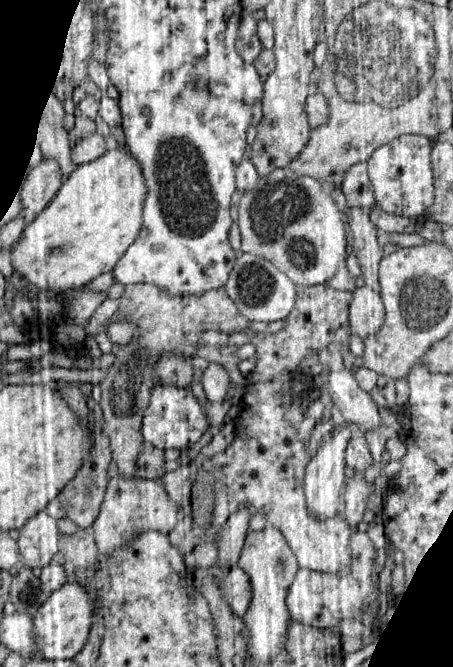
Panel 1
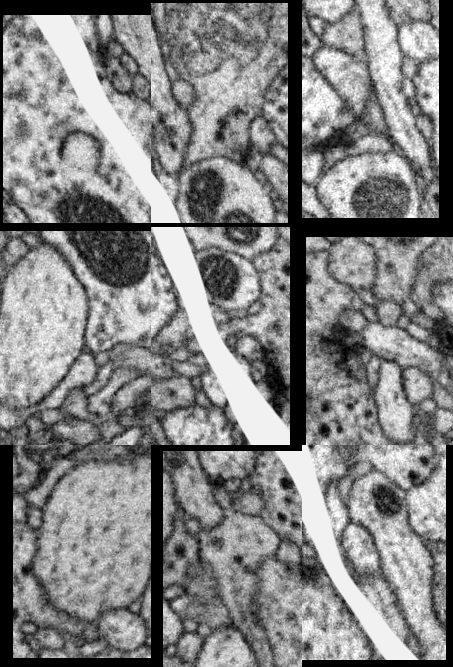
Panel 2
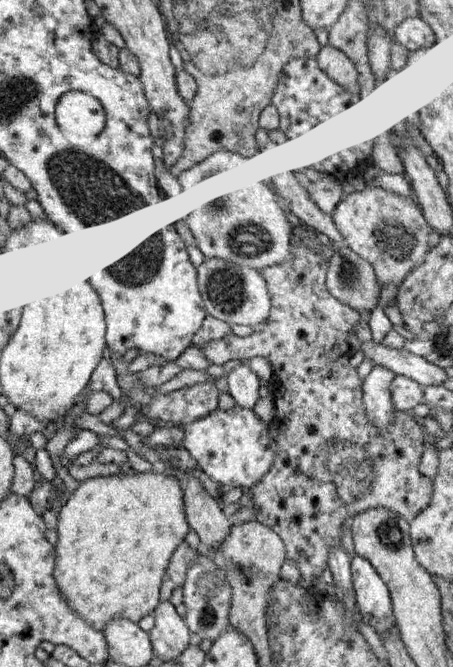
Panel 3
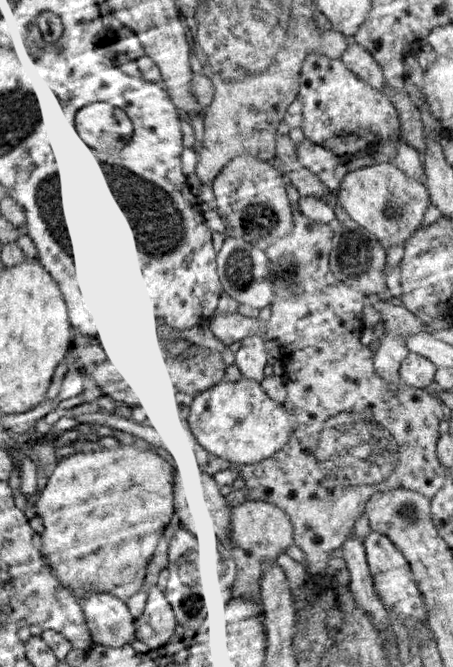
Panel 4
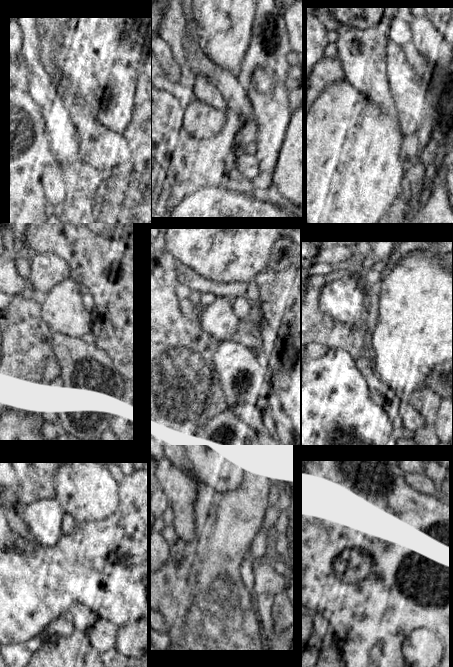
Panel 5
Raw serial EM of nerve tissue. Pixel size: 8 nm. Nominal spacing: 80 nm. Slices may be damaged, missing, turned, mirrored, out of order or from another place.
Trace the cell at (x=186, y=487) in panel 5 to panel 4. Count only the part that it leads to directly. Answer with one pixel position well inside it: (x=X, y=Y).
(x=295, y=174)

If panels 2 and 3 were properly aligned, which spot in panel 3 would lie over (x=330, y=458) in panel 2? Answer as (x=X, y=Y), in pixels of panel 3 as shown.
(x=329, y=490)

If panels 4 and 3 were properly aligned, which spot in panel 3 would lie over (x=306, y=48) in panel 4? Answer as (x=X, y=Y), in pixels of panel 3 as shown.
(x=283, y=48)

